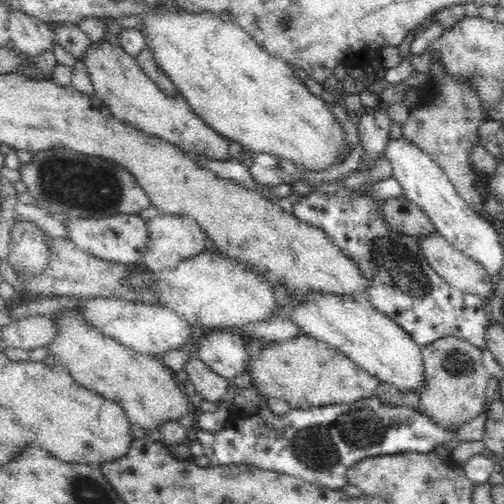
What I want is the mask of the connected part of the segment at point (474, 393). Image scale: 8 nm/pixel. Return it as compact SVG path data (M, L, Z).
M446 336L421 347L421 355L425 365L426 388L418 394L420 398L418 412L426 415L434 424L444 428L453 428L454 431L466 424L466 421L469 422L482 414L490 374L483 365L481 349L477 345L466 340L465 337Z

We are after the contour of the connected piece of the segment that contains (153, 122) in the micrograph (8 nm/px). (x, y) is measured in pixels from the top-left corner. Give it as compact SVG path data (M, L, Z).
M110 42L92 43L86 50L84 58L92 86L93 94L99 96L102 102L118 121L136 127L148 136L158 137L167 143L180 147L184 152L207 156L214 160L240 160L245 149L242 145L218 134L202 118L198 117L190 107L186 98L180 92L168 93L142 72L136 58L132 57Z

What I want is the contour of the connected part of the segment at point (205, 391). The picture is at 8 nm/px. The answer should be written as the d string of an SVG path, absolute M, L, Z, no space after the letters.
M190 359L185 370L203 400L220 402L228 392L230 382L210 370L200 359Z

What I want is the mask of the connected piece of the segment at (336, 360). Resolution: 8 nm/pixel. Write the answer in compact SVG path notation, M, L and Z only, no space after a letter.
M296 335L286 340L270 341L265 348L250 354L247 366L252 382L266 398L284 398L289 408L310 408L328 403L353 403L376 394L380 380L358 368L347 356L322 340Z

